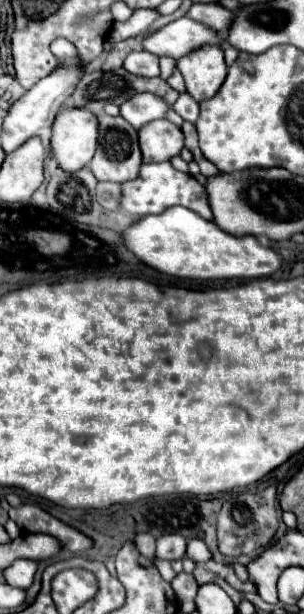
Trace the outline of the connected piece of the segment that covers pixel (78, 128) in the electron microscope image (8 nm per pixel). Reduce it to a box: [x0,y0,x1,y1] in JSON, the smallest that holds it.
[52,107,98,173]

